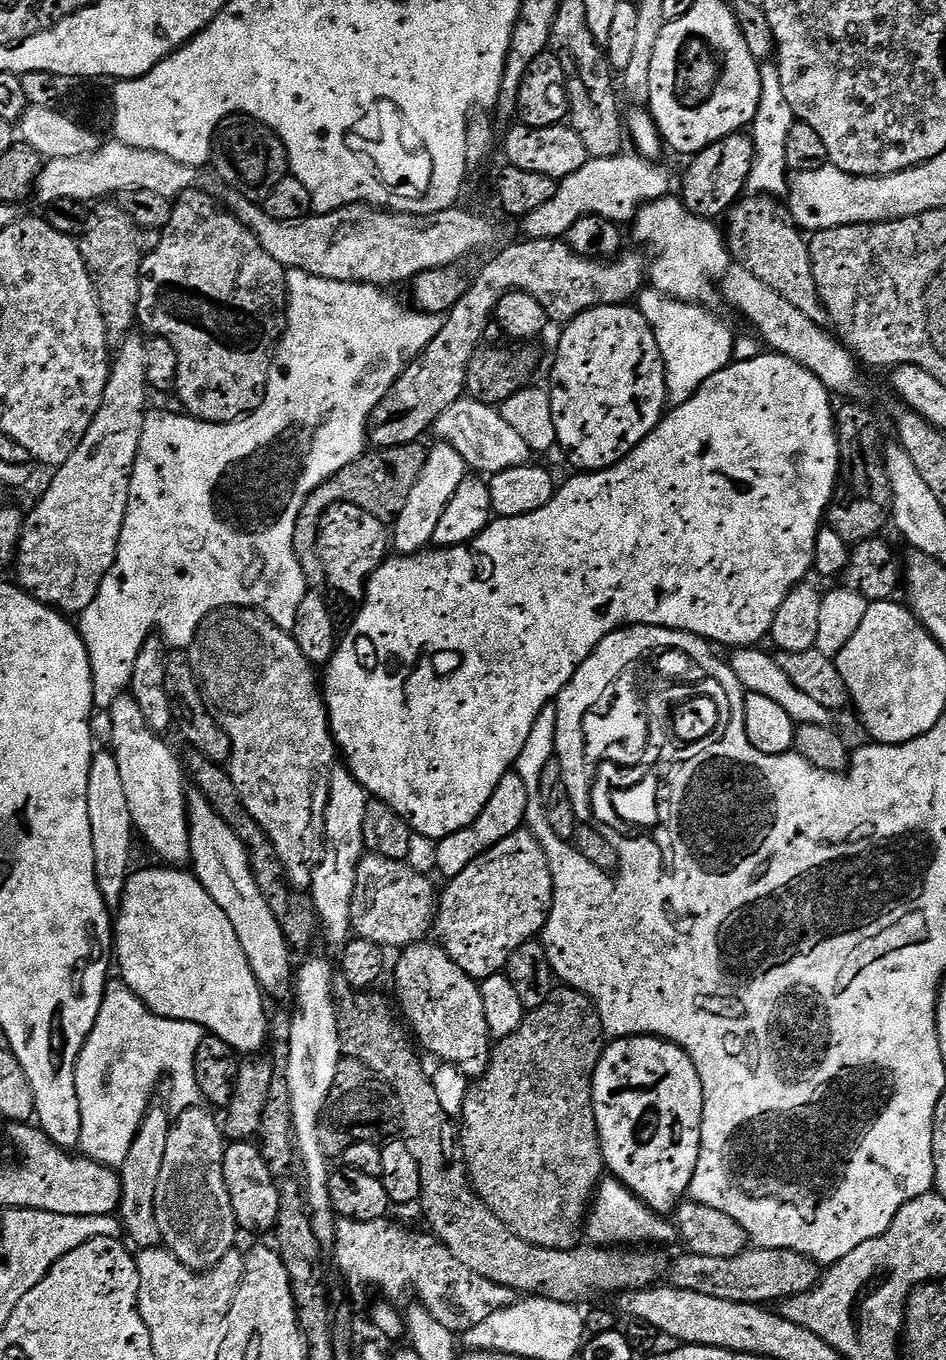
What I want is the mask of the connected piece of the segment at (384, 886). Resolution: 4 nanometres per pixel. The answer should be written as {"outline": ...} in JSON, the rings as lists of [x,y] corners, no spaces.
{"outline":[[[366,854],[360,859],[350,906],[352,932],[385,950],[403,950],[421,943],[434,928],[438,888],[432,882],[405,861]]]}

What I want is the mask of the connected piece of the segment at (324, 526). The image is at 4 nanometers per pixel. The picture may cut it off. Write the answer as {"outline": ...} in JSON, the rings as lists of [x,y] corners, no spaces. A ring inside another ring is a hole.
{"outline":[[[335,504],[322,514],[318,530],[318,554],[322,558],[324,573],[328,579],[326,588],[340,600],[363,601],[368,580],[378,566],[390,556],[390,528],[374,514],[366,514],[358,506]]]}

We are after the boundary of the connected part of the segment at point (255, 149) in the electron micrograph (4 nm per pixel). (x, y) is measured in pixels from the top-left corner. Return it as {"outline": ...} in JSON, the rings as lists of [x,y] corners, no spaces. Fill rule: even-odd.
{"outline":[[[228,116],[216,128],[215,134],[212,136],[212,158],[211,167],[216,167],[218,175],[224,179],[231,187],[240,192],[246,198],[262,202],[270,194],[270,190],[274,190],[274,186],[278,186],[278,182],[282,182],[282,178],[289,175],[288,155],[282,146],[282,142],[277,138],[265,124],[252,119],[250,116]]]}

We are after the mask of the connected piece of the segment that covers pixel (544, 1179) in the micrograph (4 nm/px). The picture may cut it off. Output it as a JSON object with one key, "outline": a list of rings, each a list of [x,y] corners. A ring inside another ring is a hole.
{"outline":[[[557,986],[552,989],[550,998],[546,1002],[542,1002],[542,1006],[531,1009],[525,1015],[524,1024],[518,1026],[518,1030],[514,1030],[514,1034],[495,1041],[492,1049],[492,1061],[488,1063],[486,1074],[479,1077],[469,1087],[464,1103],[464,1113],[458,1117],[460,1147],[464,1153],[464,1163],[468,1166],[468,1176],[472,1180],[474,1190],[482,1198],[482,1202],[486,1202],[486,1206],[490,1206],[490,1210],[494,1210],[494,1214],[498,1214],[500,1221],[506,1224],[515,1236],[539,1248],[553,1248],[559,1252],[565,1252],[581,1243],[589,1207],[606,1172],[600,1149],[600,1135],[594,1118],[594,1106],[592,1105],[592,1079],[605,1047],[604,1027],[600,1021],[600,1015],[596,1012],[596,1003],[577,988]]]}

